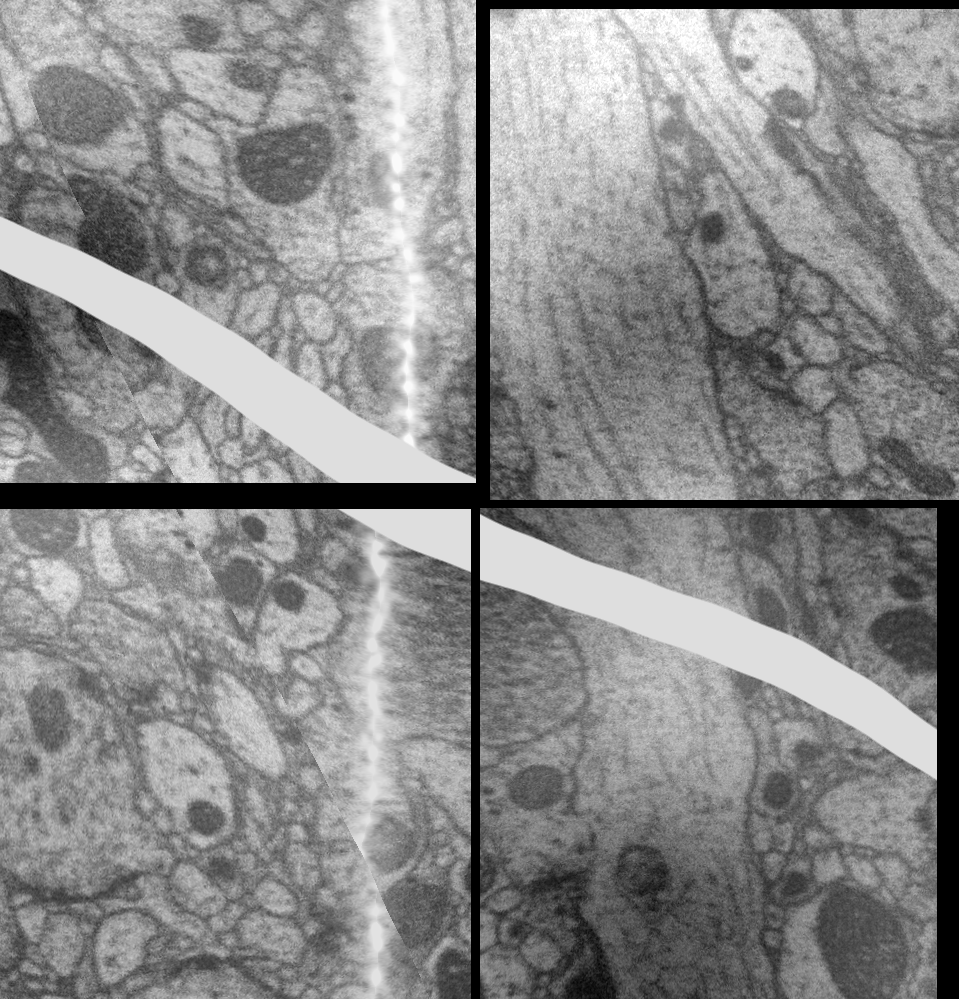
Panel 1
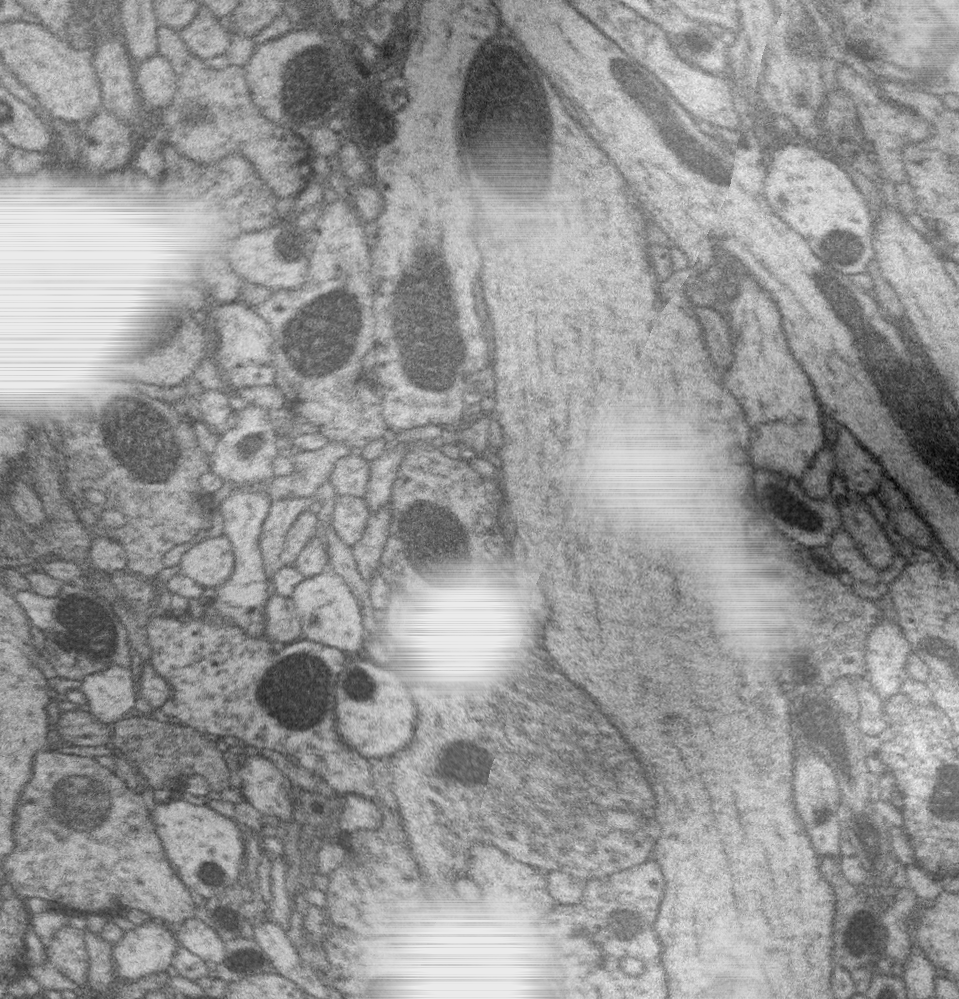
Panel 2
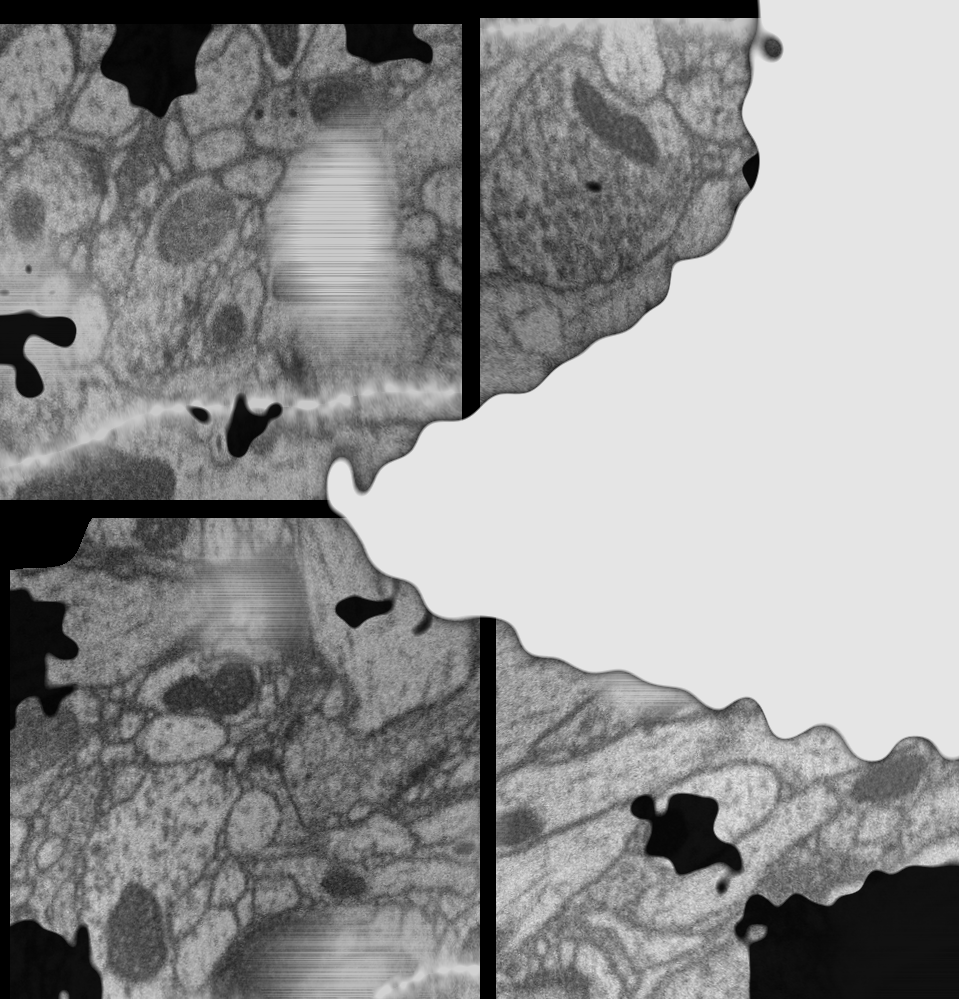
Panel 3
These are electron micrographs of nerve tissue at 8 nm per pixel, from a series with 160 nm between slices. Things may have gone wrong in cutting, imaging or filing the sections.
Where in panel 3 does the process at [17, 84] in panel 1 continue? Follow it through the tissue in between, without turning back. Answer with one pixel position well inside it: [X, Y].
[115, 97]

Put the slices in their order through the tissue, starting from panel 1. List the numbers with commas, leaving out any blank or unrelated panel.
1, 2, 3

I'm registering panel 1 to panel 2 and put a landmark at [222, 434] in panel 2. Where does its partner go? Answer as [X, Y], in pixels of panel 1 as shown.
[187, 235]

